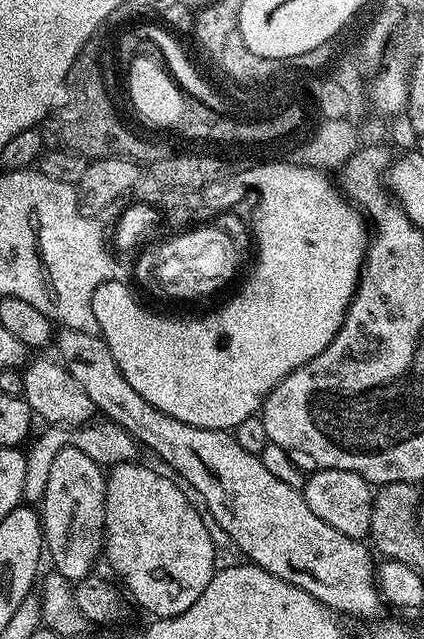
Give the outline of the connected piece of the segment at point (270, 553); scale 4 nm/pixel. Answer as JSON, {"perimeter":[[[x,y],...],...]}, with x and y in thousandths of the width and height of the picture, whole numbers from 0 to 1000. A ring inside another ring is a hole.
{"perimeter":[[[144,512],[127,526],[130,545],[142,570],[203,610],[203,618],[226,637],[229,646],[243,656],[267,657],[278,667],[288,667],[288,673],[297,673],[321,687],[323,696],[340,700],[342,695],[389,726],[389,734],[408,732],[396,736],[413,740],[455,772],[462,768],[481,781],[479,793],[486,801],[491,793],[488,806],[495,814],[500,806],[502,814],[498,818],[509,818],[557,850],[559,861],[575,869],[568,872],[665,905],[679,914],[722,923],[722,930],[731,930],[795,961],[814,966],[851,964],[858,970],[880,969],[877,972],[899,962],[894,958],[901,941],[896,923],[887,919],[887,883],[877,876],[880,865],[870,853],[856,844],[818,840],[750,811],[717,784],[715,768],[675,761],[675,754],[646,748],[646,742],[627,736],[611,714],[580,710],[580,704],[561,698],[545,674],[448,667],[439,660],[420,660],[420,654],[401,654],[401,648],[392,648],[373,635],[354,635],[354,629],[344,629],[344,623],[335,623],[335,617],[325,617],[325,610],[316,610],[316,604],[297,598],[297,592],[288,592],[288,579],[278,579],[278,567],[269,567],[259,541],[250,541],[233,523],[203,523],[203,516]]]}

